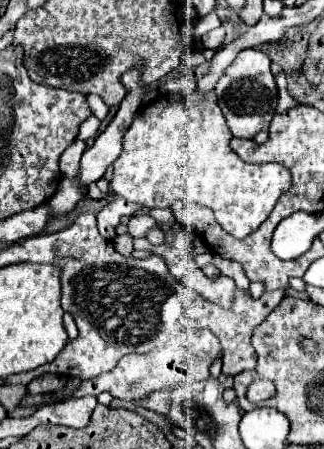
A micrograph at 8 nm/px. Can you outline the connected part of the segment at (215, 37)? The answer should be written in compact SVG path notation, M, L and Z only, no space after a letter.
M215 28L215 30L211 30L211 32L207 32L203 38L201 38L201 42L203 42L203 46L205 48L211 48L211 50L217 50L221 44L223 44L223 38L225 38L225 28Z

